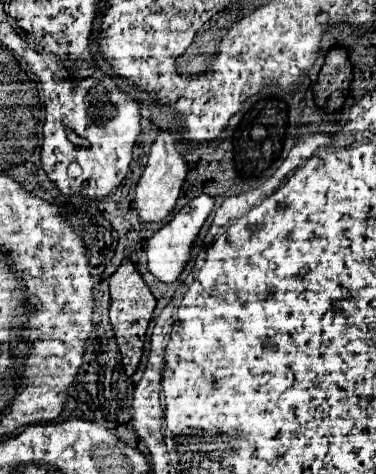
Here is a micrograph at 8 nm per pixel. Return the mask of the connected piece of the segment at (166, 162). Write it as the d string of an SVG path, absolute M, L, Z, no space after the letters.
M160 130L152 148L150 148L150 158L148 164L136 184L136 210L144 222L160 222L164 220L172 208L176 206L180 188L184 184L184 178L188 174L188 164L184 156L176 148L176 140L172 136L172 130Z

